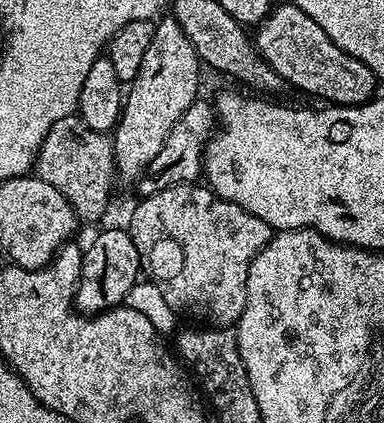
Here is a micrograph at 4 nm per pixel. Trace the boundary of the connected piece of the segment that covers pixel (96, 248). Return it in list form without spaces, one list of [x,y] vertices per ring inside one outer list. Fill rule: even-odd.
[[[125,227],[106,228],[90,245],[85,245],[78,270],[78,285],[74,291],[75,309],[82,314],[97,314],[105,312],[107,308],[117,308],[125,301],[128,290],[132,290],[132,286],[137,284],[139,279],[138,245],[132,242],[129,231]]]

